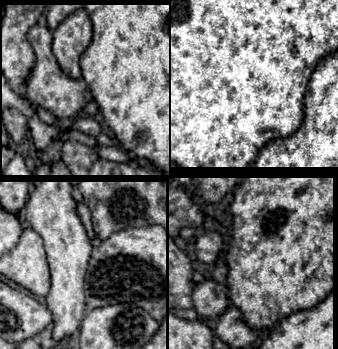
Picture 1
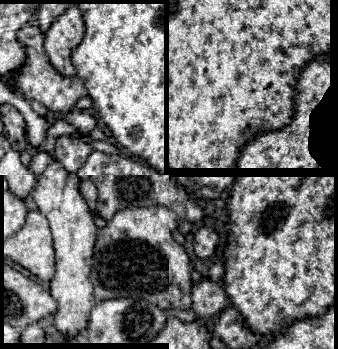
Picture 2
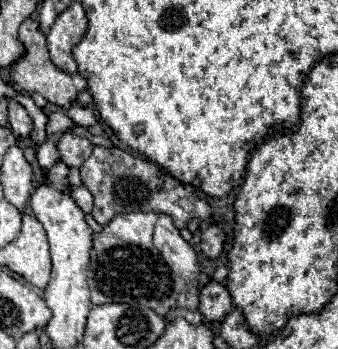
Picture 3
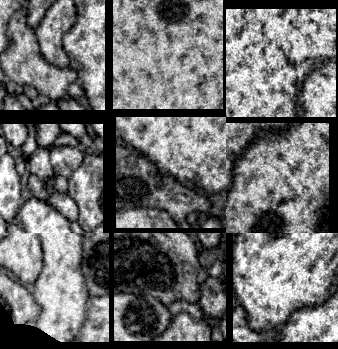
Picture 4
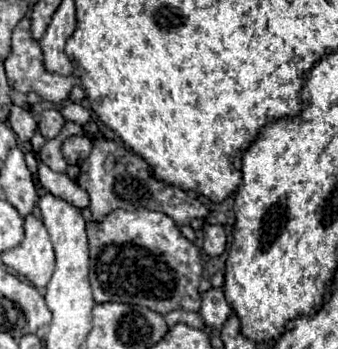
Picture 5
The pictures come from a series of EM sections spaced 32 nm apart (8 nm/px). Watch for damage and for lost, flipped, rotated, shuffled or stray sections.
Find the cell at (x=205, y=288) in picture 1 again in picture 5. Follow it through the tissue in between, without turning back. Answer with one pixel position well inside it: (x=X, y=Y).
(x=215, y=312)

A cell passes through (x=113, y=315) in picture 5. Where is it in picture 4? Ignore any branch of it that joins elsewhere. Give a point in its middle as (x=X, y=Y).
(x=126, y=321)

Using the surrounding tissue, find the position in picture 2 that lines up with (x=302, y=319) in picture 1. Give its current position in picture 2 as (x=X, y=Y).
(x=310, y=326)

